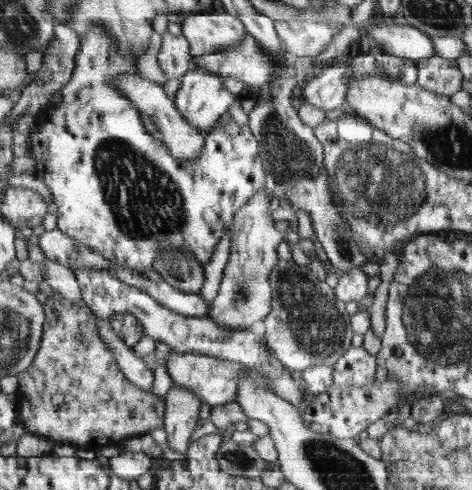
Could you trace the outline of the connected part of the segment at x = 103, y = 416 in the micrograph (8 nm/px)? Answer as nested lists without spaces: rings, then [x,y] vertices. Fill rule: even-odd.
[[[53,291],[53,294],[47,297],[44,309],[47,319],[38,356],[30,369],[18,377],[19,424],[23,425],[28,433],[75,448],[97,449],[102,446],[118,445],[129,438],[147,436],[155,429],[164,428],[165,397],[161,399],[155,393],[135,387],[123,375],[117,365],[117,358],[111,353],[110,345],[103,341],[98,328],[98,316],[85,300],[74,302]]]

